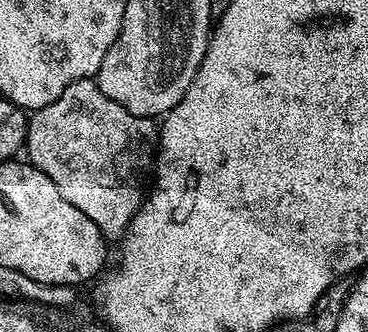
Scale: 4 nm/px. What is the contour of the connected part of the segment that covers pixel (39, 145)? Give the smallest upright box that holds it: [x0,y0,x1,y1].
[25,79,159,242]

